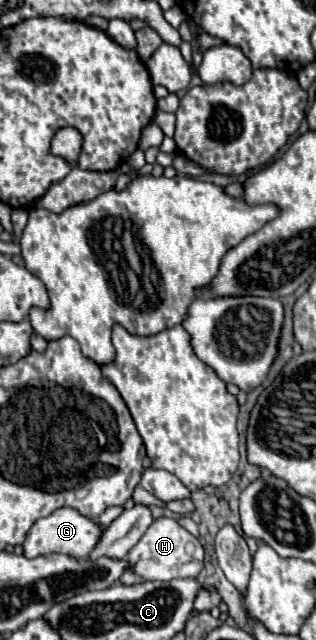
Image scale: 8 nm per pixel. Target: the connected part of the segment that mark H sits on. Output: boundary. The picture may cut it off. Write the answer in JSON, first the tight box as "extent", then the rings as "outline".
{"extent":[121,518,203,584],"outline":[[[157,518],[141,540],[129,552],[131,572],[123,574],[121,584],[135,584],[145,580],[173,580],[195,578],[203,570],[203,546],[173,518]]]}

